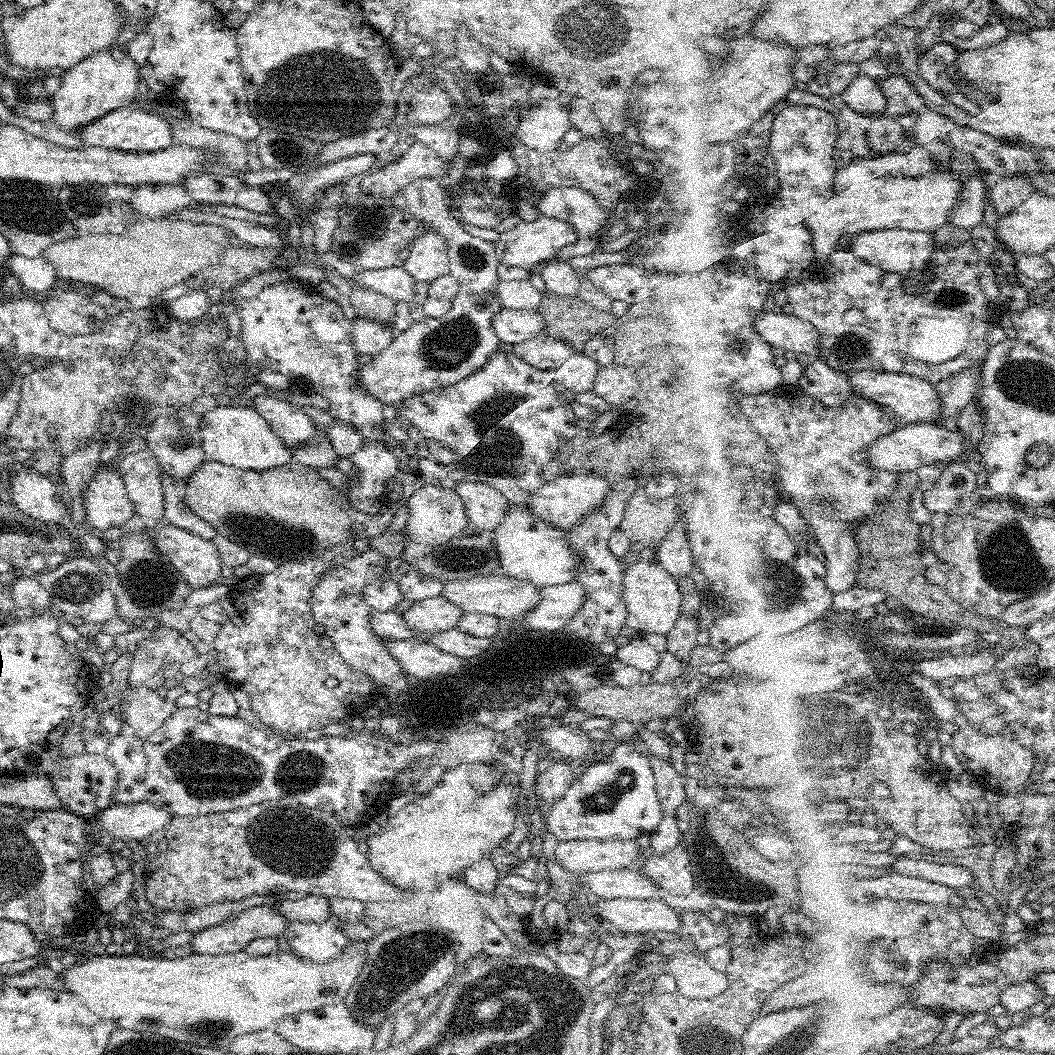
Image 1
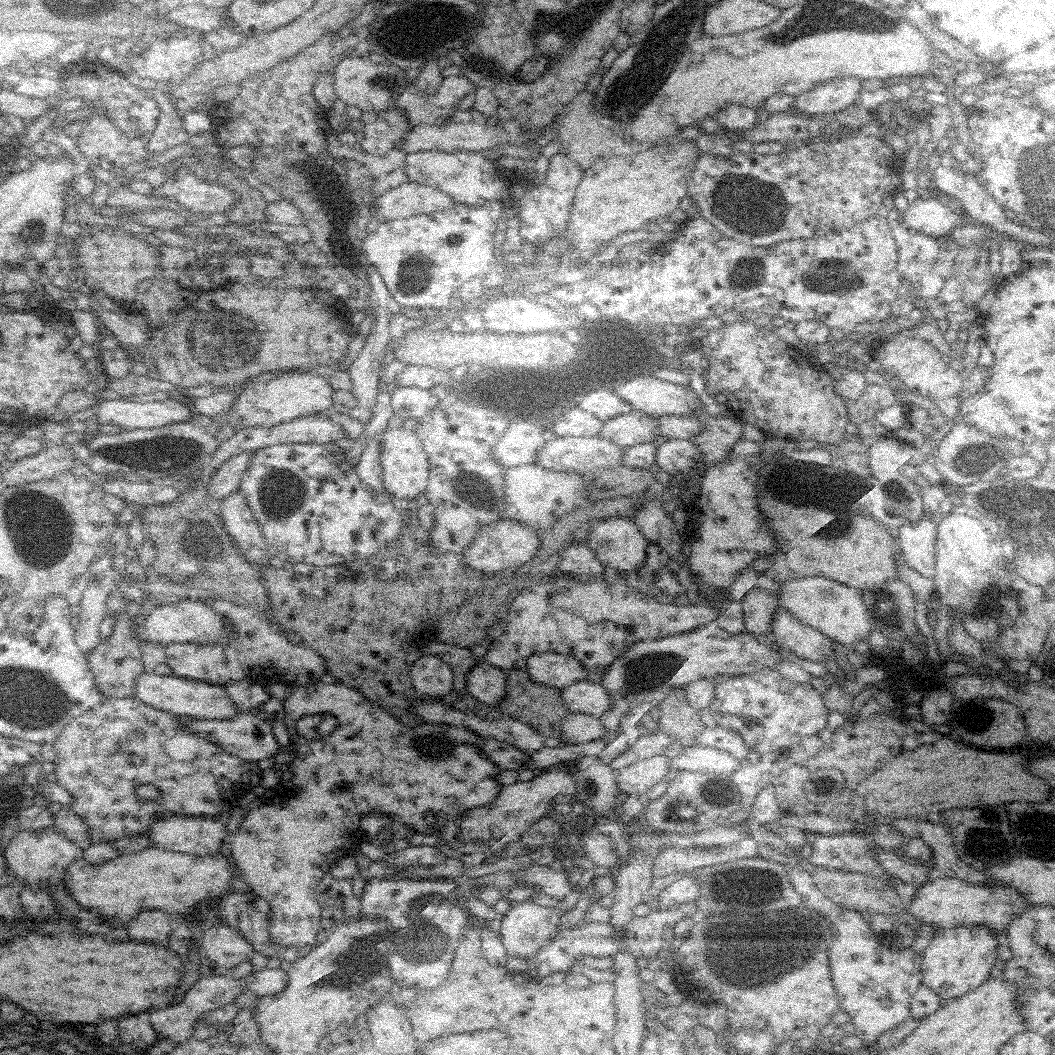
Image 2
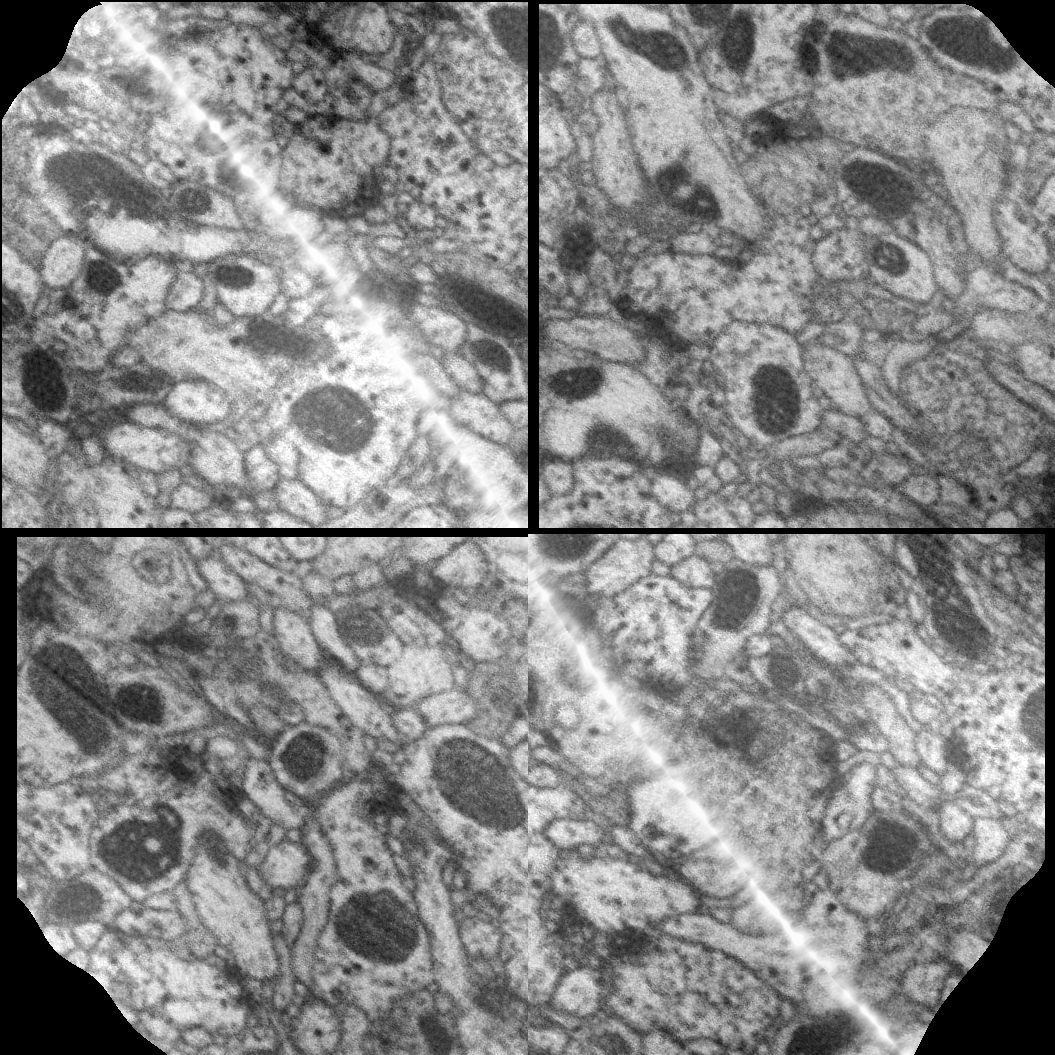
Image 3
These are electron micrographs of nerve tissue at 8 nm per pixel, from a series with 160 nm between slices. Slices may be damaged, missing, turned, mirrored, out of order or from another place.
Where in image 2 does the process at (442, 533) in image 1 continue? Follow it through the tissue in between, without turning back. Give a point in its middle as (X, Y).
(619, 544)

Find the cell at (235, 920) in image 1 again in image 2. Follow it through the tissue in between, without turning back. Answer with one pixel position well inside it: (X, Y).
(835, 95)

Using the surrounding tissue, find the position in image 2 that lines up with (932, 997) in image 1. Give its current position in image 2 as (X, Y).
(108, 80)

